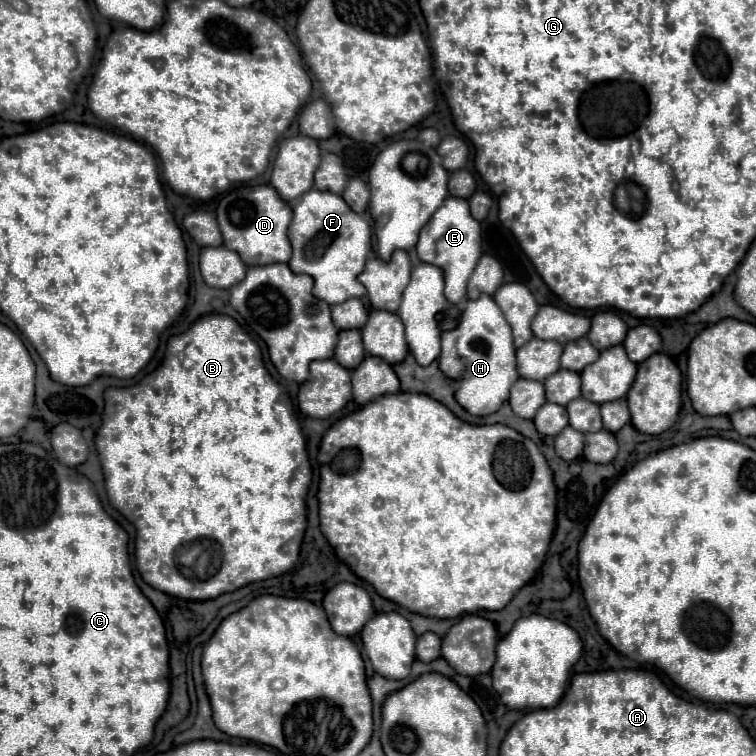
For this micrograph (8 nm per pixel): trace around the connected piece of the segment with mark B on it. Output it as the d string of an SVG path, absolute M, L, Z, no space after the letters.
M204 315L186 333L176 335L168 341L166 359L154 373L146 375L138 385L128 389L110 387L104 393L104 417L102 427L96 433L96 449L102 461L106 491L110 505L120 511L136 527L136 565L142 579L158 591L172 597L182 597L188 601L206 601L222 593L236 591L248 583L276 577L290 571L300 553L300 543L306 529L306 491L312 479L312 469L308 463L306 441L300 423L294 415L294 405L290 395L282 385L278 385L268 369L256 341L226 315Z

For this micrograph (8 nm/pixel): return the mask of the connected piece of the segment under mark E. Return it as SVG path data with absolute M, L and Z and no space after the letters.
M448 197L444 205L434 213L430 223L420 231L416 251L420 261L438 265L444 269L444 279L446 279L444 295L450 303L460 305L466 299L466 285L468 285L470 273L474 271L474 265L478 263L478 257L482 255L480 223L470 215L468 201L458 197Z

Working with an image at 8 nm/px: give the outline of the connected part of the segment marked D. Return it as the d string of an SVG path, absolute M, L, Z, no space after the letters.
M270 185L238 187L230 191L216 209L218 225L224 237L224 247L234 249L246 265L270 265L270 263L288 263L292 247L288 241L288 225L292 209Z

